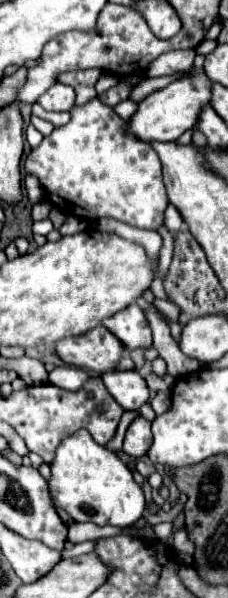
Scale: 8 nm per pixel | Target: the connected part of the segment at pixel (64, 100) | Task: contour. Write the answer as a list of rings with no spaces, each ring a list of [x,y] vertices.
[[[56,82],[50,90],[46,90],[40,98],[38,104],[44,110],[50,112],[64,112],[64,110],[72,110],[74,106],[74,90],[62,82]]]

